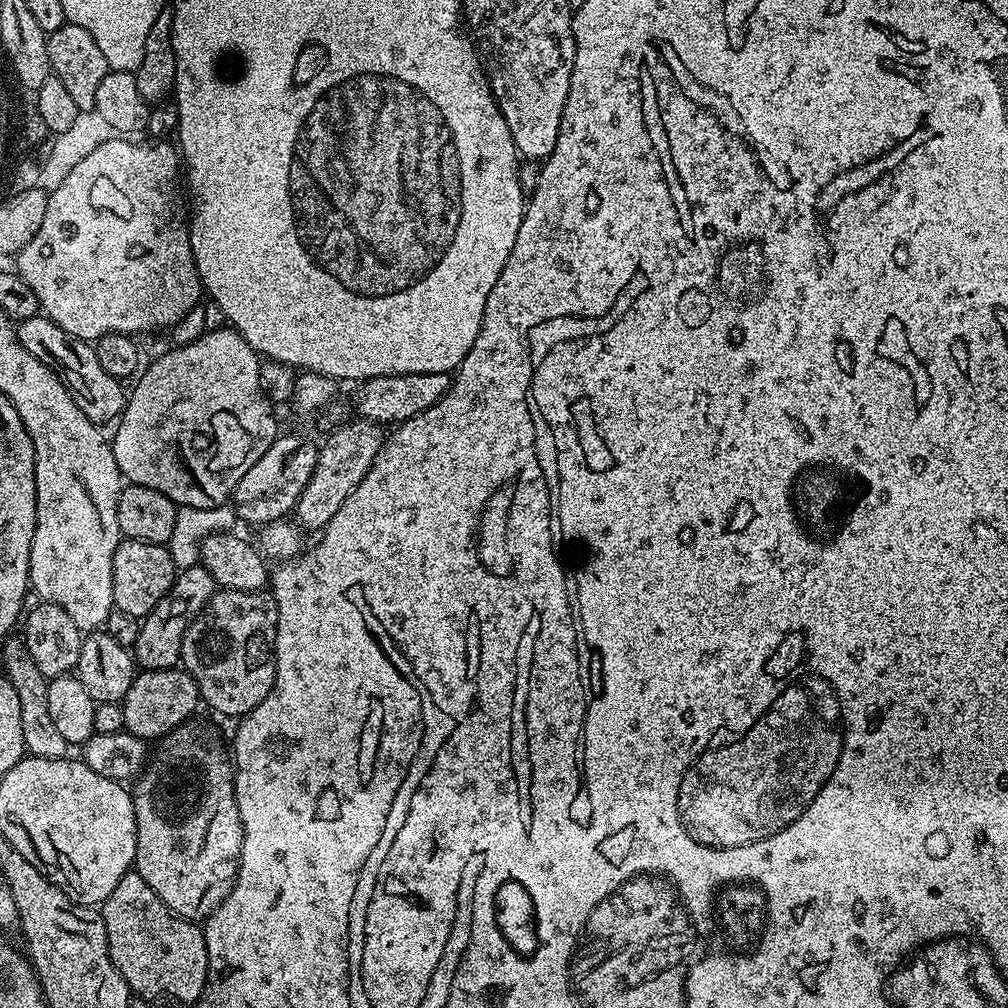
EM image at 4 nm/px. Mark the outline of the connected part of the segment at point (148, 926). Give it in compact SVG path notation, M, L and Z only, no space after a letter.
M134 870L105 898L102 915L110 958L139 999L155 1002L159 996L169 996L180 1004L195 1005L208 980L206 938L199 923L173 916Z

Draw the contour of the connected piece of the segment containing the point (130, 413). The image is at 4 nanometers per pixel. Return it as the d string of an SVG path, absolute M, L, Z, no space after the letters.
M231 326L205 331L194 342L172 346L169 349L169 352L162 353L148 369L145 367L139 373L138 379L135 381L137 384L127 393L124 414L118 424L121 434L124 435L122 476L128 484L146 486L150 490L158 490L158 494L166 494L166 498L173 500L177 506L218 507L231 501L233 490L238 486L238 482L242 482L242 474L246 474L246 470L250 470L250 466L254 466L254 462L258 462L258 458L262 458L262 454L266 454L266 450L270 450L270 446L276 441L278 435L276 416L272 413L274 404L268 393L264 391L264 381L260 378L262 360L257 352L248 345L246 338L242 338L242 334L238 334Z

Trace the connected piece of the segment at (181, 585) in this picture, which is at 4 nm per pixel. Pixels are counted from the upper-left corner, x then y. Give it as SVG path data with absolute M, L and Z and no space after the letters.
M202 566L182 568L177 571L176 581L170 590L150 610L150 614L140 620L138 638L134 645L134 659L141 669L175 668L180 664L182 638L188 625L192 623L194 614L207 604L208 600L218 590L214 577Z

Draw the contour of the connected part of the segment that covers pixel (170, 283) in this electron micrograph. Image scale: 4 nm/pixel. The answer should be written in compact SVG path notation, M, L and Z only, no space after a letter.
M113 138L102 142L90 154L82 159L67 175L57 189L48 192L48 205L46 206L46 218L42 218L42 226L38 226L38 234L26 242L21 252L14 257L15 271L21 278L38 294L40 312L49 318L66 334L77 336L79 340L95 342L101 336L109 336L111 332L121 334L137 334L136 332L152 332L155 328L171 329L186 314L190 314L192 308L197 307L202 300L202 285L200 275L194 262L192 243L188 237L190 231L190 216L186 211L186 196L182 191L182 156L175 147L168 145L169 141L164 138L157 139L152 144L139 144L136 138Z

